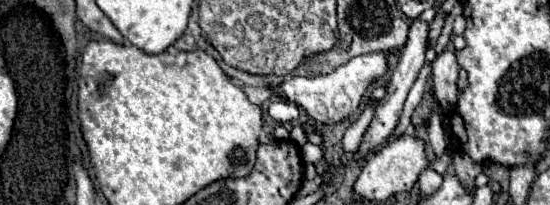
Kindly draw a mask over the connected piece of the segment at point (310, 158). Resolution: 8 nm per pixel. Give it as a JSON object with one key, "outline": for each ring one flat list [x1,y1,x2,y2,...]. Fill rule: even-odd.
{"outline":[[306,143,302,149,302,159,306,163,318,163,322,159,322,149,318,145,312,145,312,143]]}

